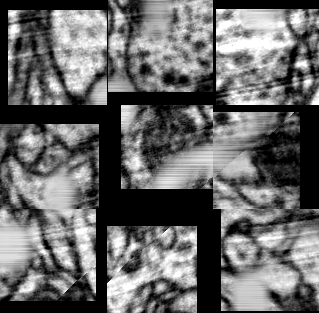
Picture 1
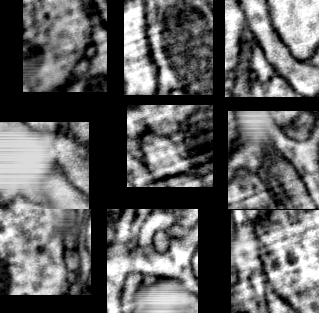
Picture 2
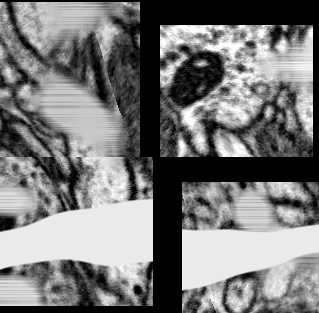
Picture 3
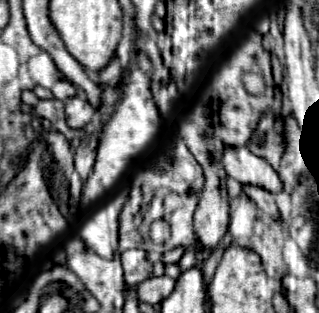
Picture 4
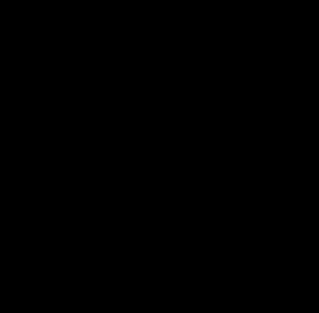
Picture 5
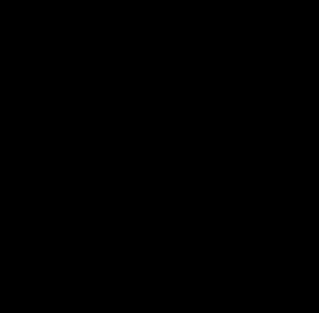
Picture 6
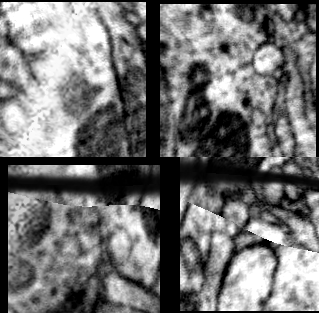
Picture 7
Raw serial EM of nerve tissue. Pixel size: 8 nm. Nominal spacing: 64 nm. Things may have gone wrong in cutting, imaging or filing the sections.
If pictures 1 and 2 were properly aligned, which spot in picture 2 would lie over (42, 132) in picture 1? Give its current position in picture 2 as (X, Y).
(290, 90)

